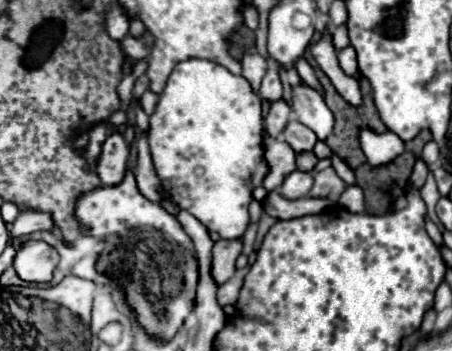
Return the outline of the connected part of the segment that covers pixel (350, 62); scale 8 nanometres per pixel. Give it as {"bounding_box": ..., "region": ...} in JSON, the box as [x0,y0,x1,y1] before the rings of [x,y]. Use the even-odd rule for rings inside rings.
{"bounding_box":[338,46,358,76],"region":[[[346,46],[338,52],[338,60],[340,60],[340,66],[346,74],[350,76],[356,76],[358,72],[358,66],[356,66],[356,50],[352,46]]]}

